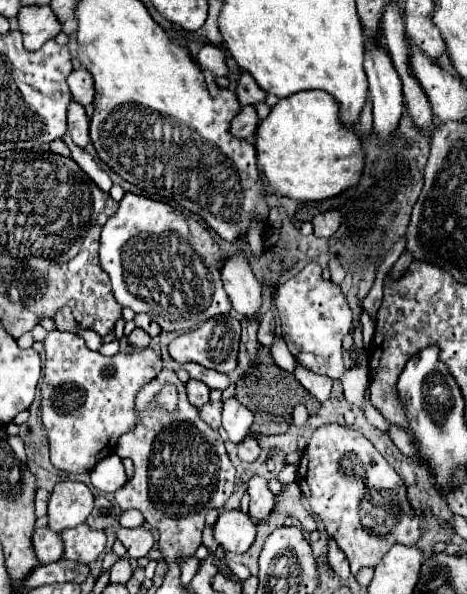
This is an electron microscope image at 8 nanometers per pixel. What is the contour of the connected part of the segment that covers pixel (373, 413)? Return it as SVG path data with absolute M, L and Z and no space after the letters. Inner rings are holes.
M368 397L368 411L366 411L366 419L368 419L372 425L376 425L376 429L378 429L378 431L388 433L388 423L384 423L382 415L380 415L376 409L372 409L372 405L370 405L370 397Z

